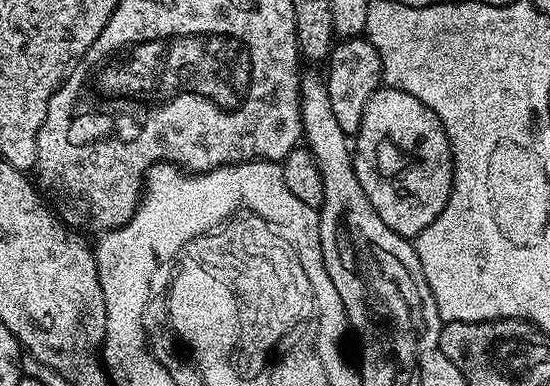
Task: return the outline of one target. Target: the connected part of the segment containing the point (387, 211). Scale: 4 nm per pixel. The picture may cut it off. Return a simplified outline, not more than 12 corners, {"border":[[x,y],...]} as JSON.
{"border":[[413,94],[371,95],[353,159],[365,198],[419,236],[451,196],[437,114]]}

